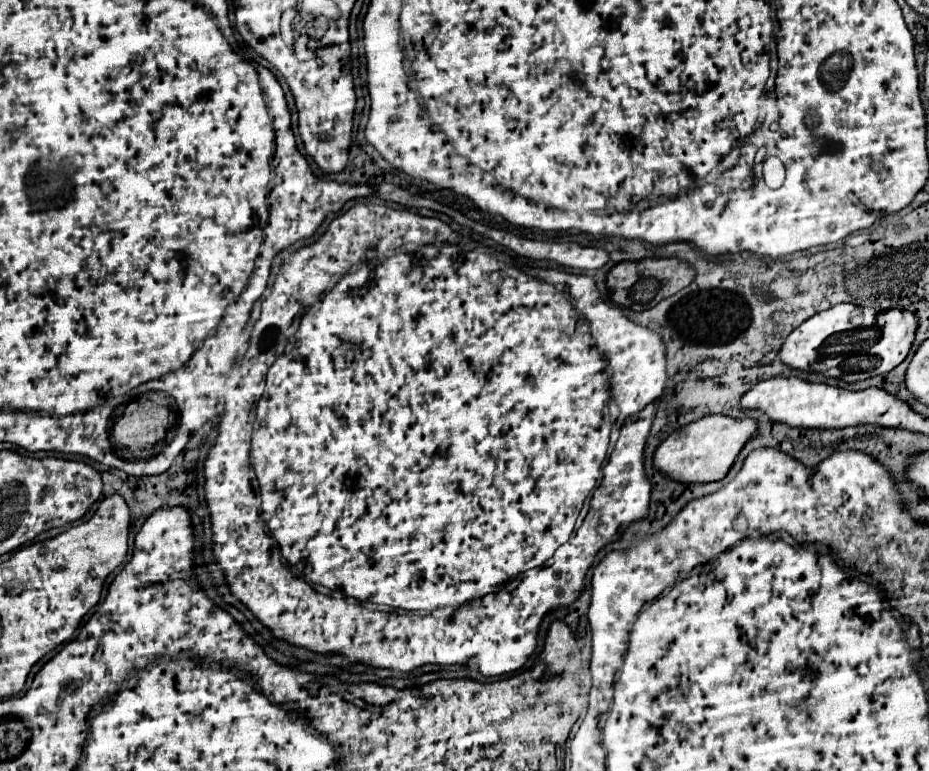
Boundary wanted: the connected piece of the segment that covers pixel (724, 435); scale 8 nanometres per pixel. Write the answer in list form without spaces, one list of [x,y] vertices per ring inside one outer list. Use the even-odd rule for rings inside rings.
[[[705,415],[699,421],[687,423],[673,431],[653,453],[653,465],[655,469],[681,483],[709,483],[725,477],[729,467],[733,465],[737,453],[745,445],[749,437],[755,433],[755,421],[753,419],[729,419],[723,415]]]

